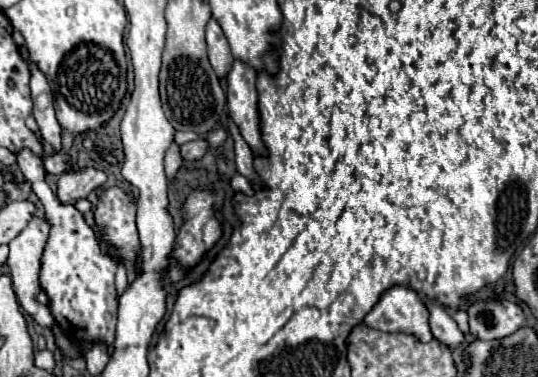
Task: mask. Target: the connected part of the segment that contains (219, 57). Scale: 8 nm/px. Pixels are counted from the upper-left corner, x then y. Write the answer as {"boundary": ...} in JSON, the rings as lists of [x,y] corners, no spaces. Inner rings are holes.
{"boundary":[[[210,19],[208,27],[206,27],[206,41],[208,41],[208,55],[210,55],[210,63],[216,71],[216,75],[220,79],[226,79],[228,71],[232,69],[232,63],[234,63],[234,57],[230,53],[230,47],[228,47],[228,41],[220,29],[220,25]]]}

